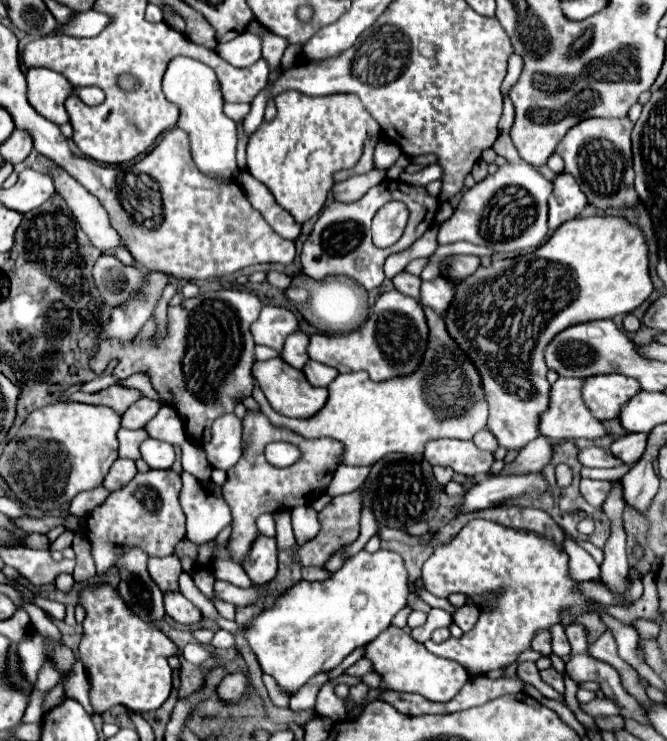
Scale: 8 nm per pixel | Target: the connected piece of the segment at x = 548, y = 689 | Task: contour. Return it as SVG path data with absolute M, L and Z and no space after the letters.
M524 661L520 663L517 667L516 673L524 682L534 686L543 696L549 699L561 700L566 703L563 696L558 696L556 690L542 681L535 662Z

